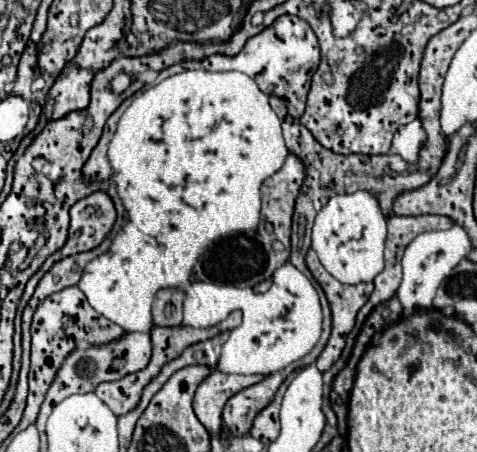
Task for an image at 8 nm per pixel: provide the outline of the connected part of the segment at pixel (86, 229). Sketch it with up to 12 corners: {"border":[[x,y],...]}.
{"border":[[103,190],[71,208],[69,240],[25,288],[37,288],[55,262],[97,248],[117,210]]}

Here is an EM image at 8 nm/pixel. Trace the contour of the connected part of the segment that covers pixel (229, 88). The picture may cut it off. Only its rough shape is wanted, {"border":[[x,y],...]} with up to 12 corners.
{"border":[[183,70],[121,116],[123,228],[77,286],[147,332],[163,288],[203,328],[239,288],[193,282],[257,228],[281,120],[241,72]]}

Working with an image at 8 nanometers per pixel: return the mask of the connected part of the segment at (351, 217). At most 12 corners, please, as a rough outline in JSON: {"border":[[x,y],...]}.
{"border":[[367,192],[333,196],[311,248],[349,284],[383,270],[385,218]]}

